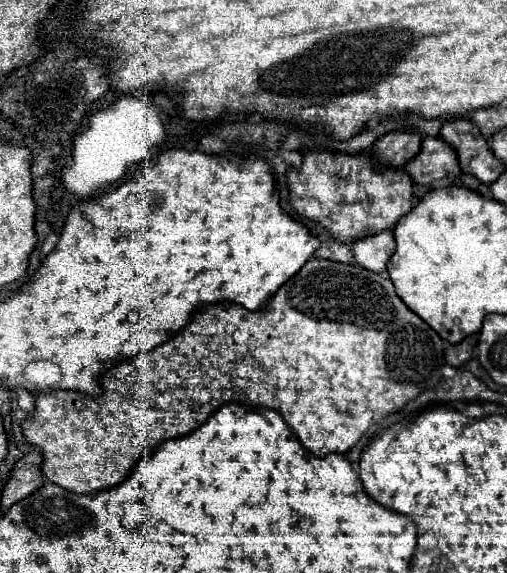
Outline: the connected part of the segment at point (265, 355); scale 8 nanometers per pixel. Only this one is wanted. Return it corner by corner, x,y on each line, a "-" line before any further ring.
311,258
293,278
289,278
279,290
277,294
261,308
261,310
247,310
241,304
229,304
229,302
221,302
221,304
211,304
205,306
197,312
195,322
191,322
187,328
183,328
177,336
173,336
169,342
153,348
153,352
147,354
139,354
115,368
111,368
109,372
101,374
101,386
103,386
103,394
99,398
89,398
85,394
75,394
75,392
41,392
35,396
37,408
35,414
23,424
23,434
25,438
39,446
43,450
43,474
59,484
61,488
69,490
69,492
77,492
77,494
91,494
91,492
99,492
105,488
113,488
117,484
121,484
123,480
129,478
129,474
133,472
133,468
149,454
149,450
155,450
157,446
161,446
165,440
171,438
179,438
185,436
193,430
197,430
201,424
207,422
207,418
211,418
221,406
225,404
243,404
243,406
265,406
271,410
277,410
285,422
293,428
293,432
299,436
301,444
311,450
315,456
327,456
327,454
345,454
347,450
351,450
359,438
379,420
399,412
407,402
415,400
421,392
435,388
435,384
439,384
441,376
441,368
445,366
445,342
441,340
441,336
429,326
425,324
425,320
421,320
413,310
409,310
403,300
395,294
395,286
389,280
387,274
373,274
369,270
365,270
359,264
339,264
339,262
331,262
331,260
319,260
319,258

